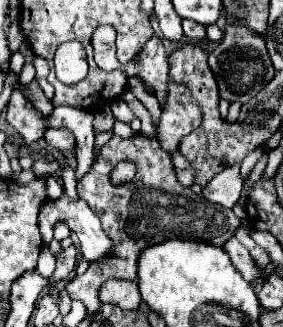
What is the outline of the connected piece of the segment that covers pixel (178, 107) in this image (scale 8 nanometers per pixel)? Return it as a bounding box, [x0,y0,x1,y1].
[160,80,202,152]

